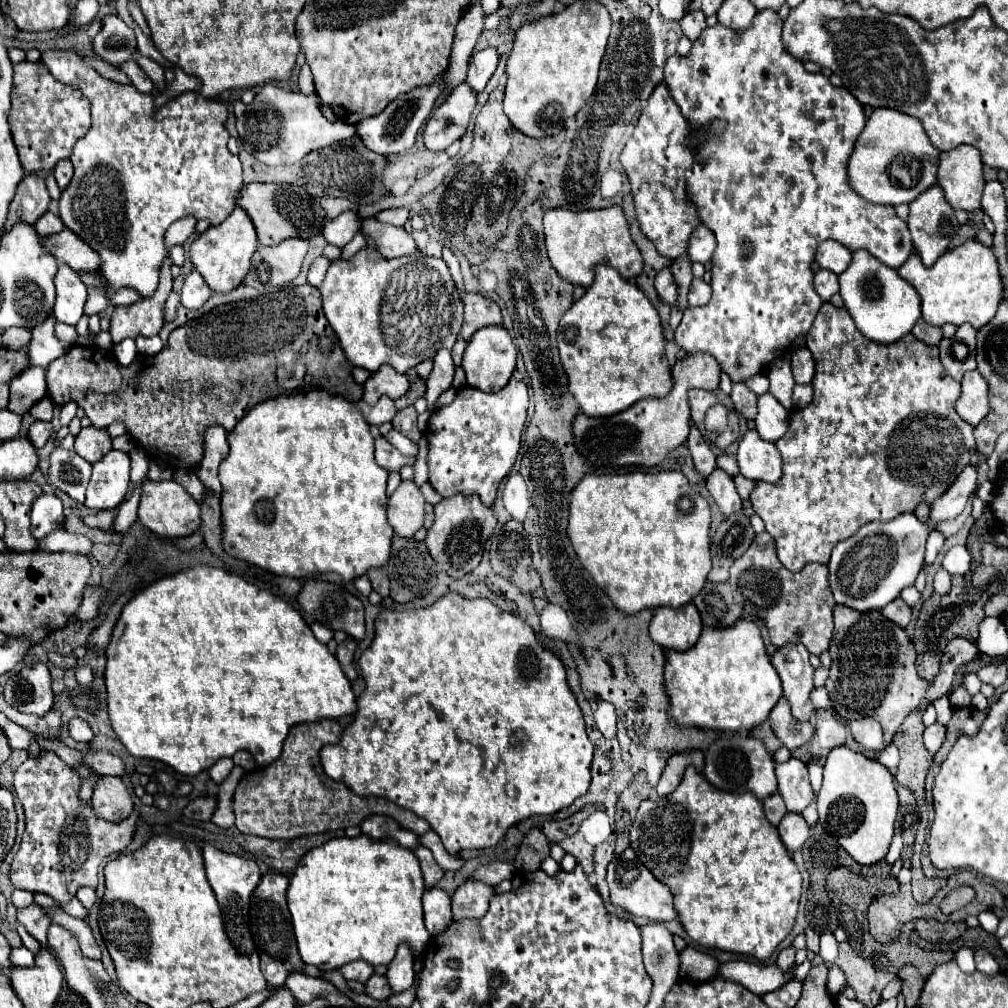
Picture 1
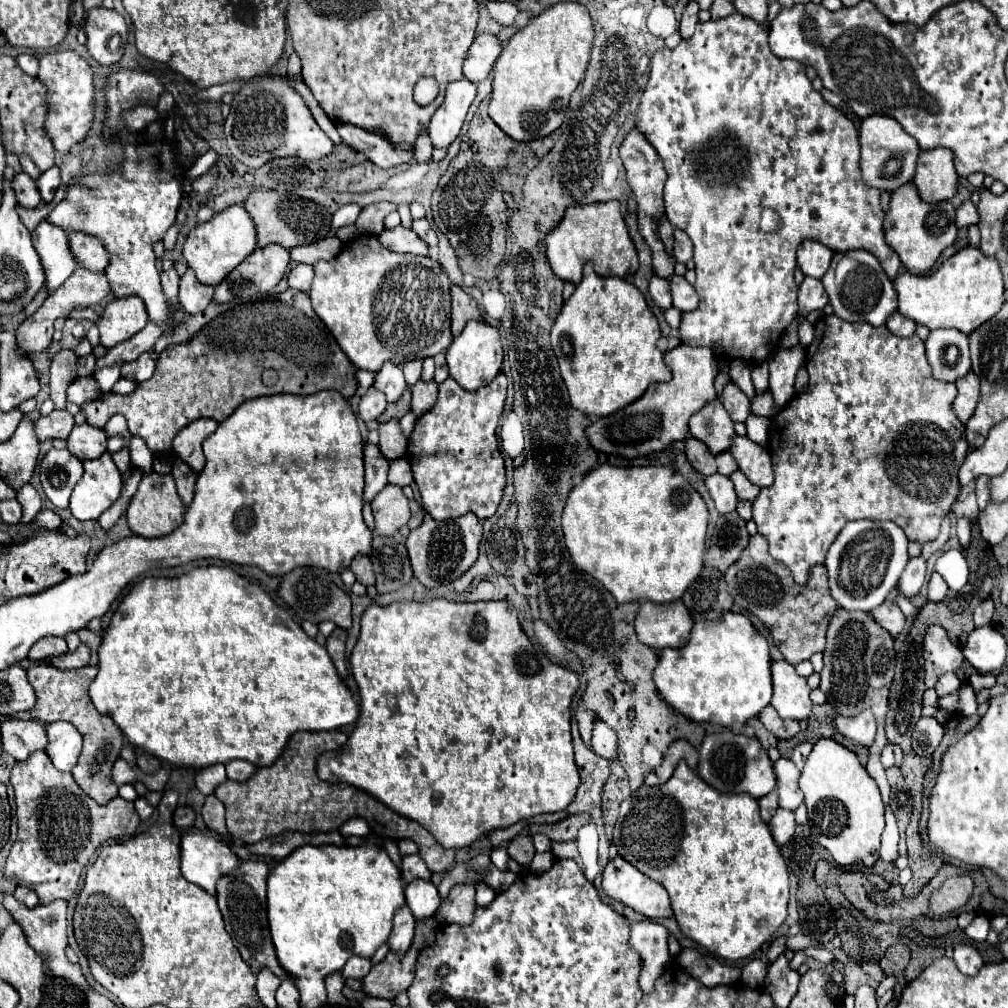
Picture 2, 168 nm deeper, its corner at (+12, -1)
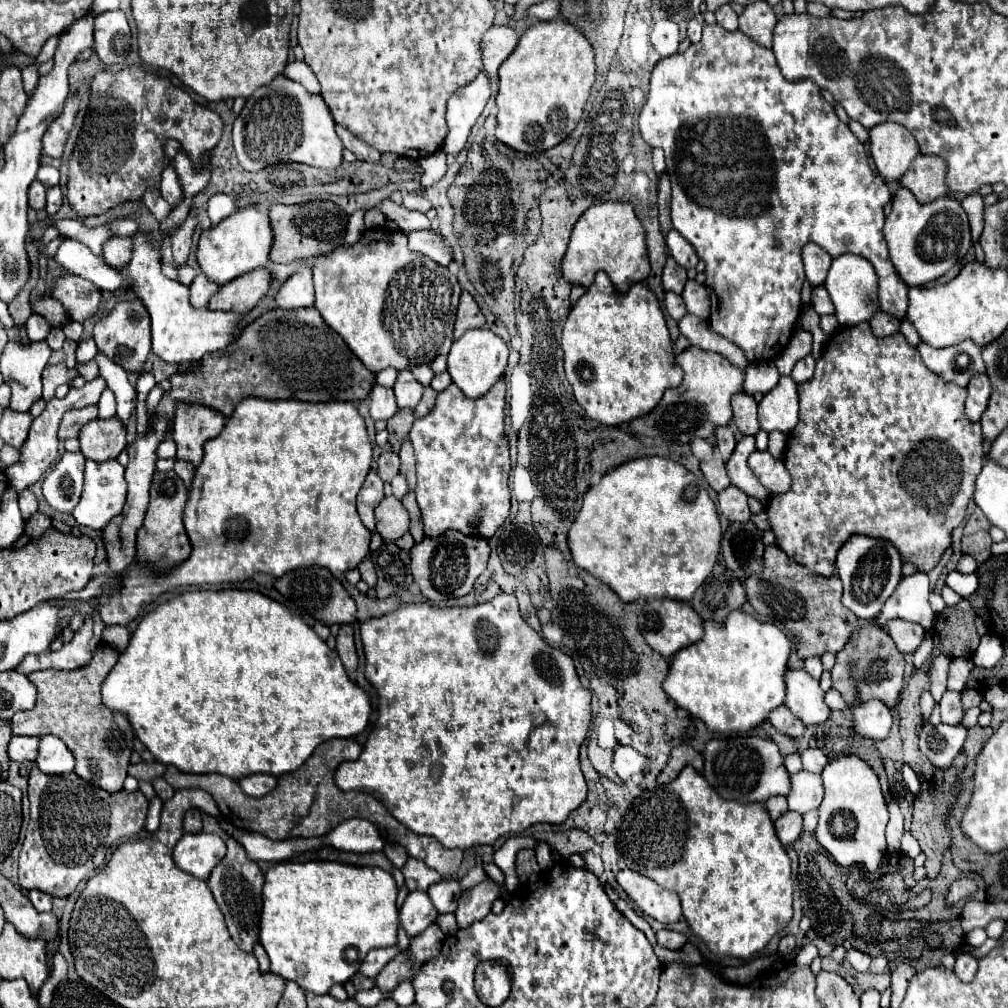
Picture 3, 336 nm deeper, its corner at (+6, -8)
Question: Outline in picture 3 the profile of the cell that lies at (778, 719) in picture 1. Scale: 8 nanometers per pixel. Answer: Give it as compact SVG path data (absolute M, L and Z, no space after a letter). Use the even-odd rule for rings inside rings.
M780 705L778 709L774 709L772 713L770 713L770 723L780 731L780 733L784 733L784 735L790 735L790 737L800 737L802 733L804 733L804 723L798 719L798 717L794 717L792 713L790 713L790 709L786 709L786 705Z

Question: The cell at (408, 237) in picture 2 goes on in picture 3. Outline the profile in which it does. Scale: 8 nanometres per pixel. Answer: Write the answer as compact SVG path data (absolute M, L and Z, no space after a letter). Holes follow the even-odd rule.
M412 231L408 233L408 247L416 253L422 253L440 265L448 267L452 261L452 249L446 245L444 237L434 231Z

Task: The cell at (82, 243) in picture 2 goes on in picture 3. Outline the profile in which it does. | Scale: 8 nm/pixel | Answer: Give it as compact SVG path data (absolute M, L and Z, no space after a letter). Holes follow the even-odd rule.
M112 237L104 243L104 251L102 257L108 265L120 269L124 265L128 265L128 261L132 259L132 239L130 237Z

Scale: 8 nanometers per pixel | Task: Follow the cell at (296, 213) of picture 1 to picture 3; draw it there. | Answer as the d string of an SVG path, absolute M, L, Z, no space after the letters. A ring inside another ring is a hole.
M310 201L302 205L272 205L270 221L274 231L270 261L292 263L298 259L326 255L340 247L344 243L348 215L330 201Z

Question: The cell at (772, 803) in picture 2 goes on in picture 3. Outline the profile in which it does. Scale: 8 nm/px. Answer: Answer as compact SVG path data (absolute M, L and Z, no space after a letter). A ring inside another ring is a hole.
M780 795L770 797L770 799L766 801L766 809L768 809L768 813L770 813L770 819L776 821L780 815L784 815L784 813L788 811L788 807L786 807L786 797L780 797Z

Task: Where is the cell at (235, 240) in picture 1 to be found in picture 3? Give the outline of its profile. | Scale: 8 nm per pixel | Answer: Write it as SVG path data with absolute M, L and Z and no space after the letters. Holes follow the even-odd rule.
M246 207L226 217L218 225L202 231L198 243L198 263L210 281L224 285L242 273L264 267L268 263L272 241L274 235L272 235L268 213L258 207Z

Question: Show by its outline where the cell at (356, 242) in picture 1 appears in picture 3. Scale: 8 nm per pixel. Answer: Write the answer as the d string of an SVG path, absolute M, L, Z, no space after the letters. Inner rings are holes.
M358 209L358 211L354 211L352 215L350 215L350 221L348 221L348 231L346 231L346 243L350 245L354 245L356 241L358 241L358 237L362 235L362 231L364 231L364 213L366 211L362 211L362 209Z

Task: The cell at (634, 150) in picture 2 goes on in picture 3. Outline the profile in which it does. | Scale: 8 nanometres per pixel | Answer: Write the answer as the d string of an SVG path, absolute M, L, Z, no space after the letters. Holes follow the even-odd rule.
M670 257L664 265L664 273L662 273L662 285L666 291L672 291L672 293L682 293L684 289L684 283L686 283L686 269L676 265L676 261Z

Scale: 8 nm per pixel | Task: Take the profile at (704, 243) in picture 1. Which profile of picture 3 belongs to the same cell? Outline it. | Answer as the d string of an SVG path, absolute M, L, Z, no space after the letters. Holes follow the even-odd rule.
M670 229L670 233L666 235L666 245L668 245L670 255L676 259L676 263L682 265L684 269L692 269L700 261L694 247L674 229Z

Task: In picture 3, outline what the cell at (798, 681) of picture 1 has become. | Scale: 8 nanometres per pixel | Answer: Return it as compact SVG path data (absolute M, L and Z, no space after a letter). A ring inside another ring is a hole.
M806 669L786 671L786 701L784 703L804 725L818 725L830 717L830 707L824 703L824 691L820 689L818 679L810 677Z

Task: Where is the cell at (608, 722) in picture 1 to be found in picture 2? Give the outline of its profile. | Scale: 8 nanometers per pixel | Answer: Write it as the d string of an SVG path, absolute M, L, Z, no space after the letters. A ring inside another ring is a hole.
M596 720L594 722L590 746L602 758L614 760L618 756L618 752L616 752L616 732L612 728L608 728L602 720Z

